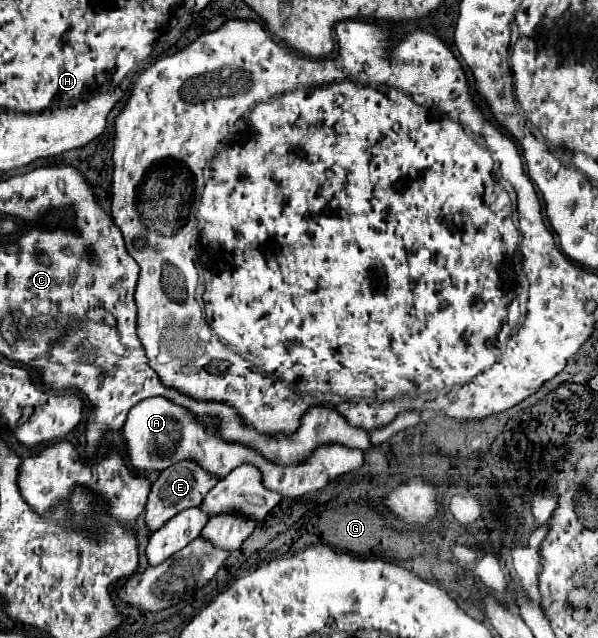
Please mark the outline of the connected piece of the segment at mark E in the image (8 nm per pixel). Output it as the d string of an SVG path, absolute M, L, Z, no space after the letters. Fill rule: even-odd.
M184 460L184 462L178 462L176 466L170 466L170 468L162 470L158 480L152 484L152 492L150 492L148 504L146 504L146 524L148 524L148 528L158 530L158 528L162 528L162 524L166 524L178 512L202 504L204 496L218 484L218 480L220 480L218 476L210 474L208 470L204 470L200 464L196 464L192 460Z

